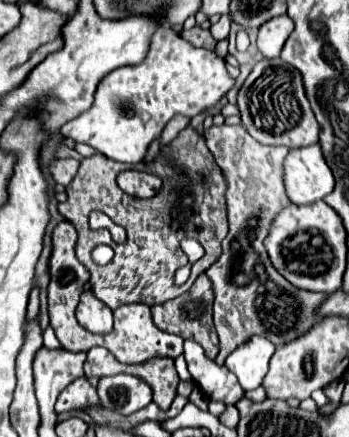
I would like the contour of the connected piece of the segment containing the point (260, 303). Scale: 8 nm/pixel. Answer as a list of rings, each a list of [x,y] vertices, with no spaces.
[[[239,116],[226,117],[225,123],[204,130],[206,146],[228,184],[226,206],[230,230],[222,242],[220,258],[206,270],[214,290],[214,328],[220,340],[220,352],[214,362],[218,366],[224,364],[232,348],[240,346],[256,332],[268,336],[276,346],[286,344],[288,340],[296,340],[296,336],[302,336],[308,332],[308,328],[312,328],[314,322],[320,320],[314,314],[314,308],[326,296],[288,284],[288,280],[284,280],[268,264],[268,256],[262,244],[276,212],[290,204],[282,186],[282,162],[290,148],[264,146],[256,142],[244,126],[228,126],[240,124]]]

